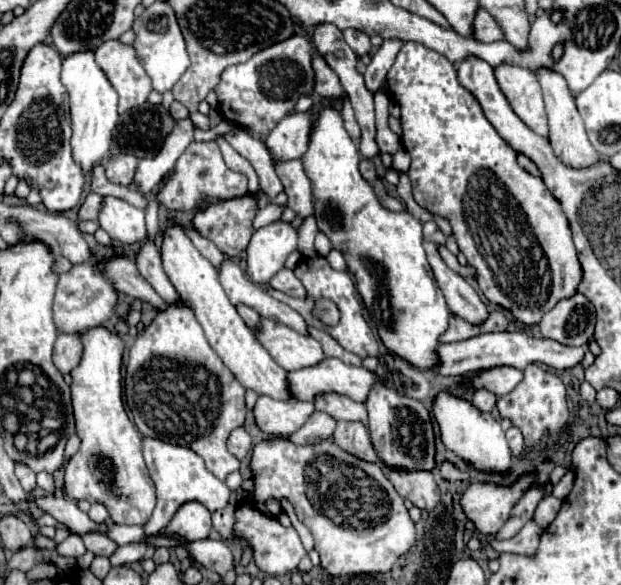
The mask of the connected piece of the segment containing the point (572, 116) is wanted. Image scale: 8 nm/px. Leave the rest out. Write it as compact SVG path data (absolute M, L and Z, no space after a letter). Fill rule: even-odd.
M539 68L533 74L537 76L537 82L543 90L545 112L547 112L547 118L549 118L549 142L551 142L557 158L571 168L585 168L585 166L591 166L593 162L597 162L601 156L593 150L593 146L587 138L581 114L575 106L575 100L571 96L571 90L569 90L565 78L551 68Z

